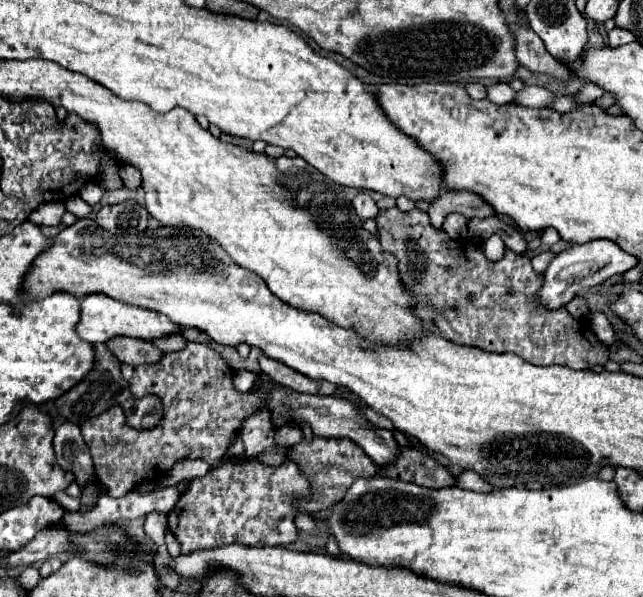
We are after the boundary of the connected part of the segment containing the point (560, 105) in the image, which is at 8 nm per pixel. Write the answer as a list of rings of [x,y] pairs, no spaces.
[[[570,95],[558,97],[558,99],[552,101],[552,105],[550,105],[550,109],[558,111],[558,113],[568,113],[568,111],[572,111],[572,109],[576,109],[576,107],[578,107],[578,105],[574,103],[574,99],[572,99]]]

